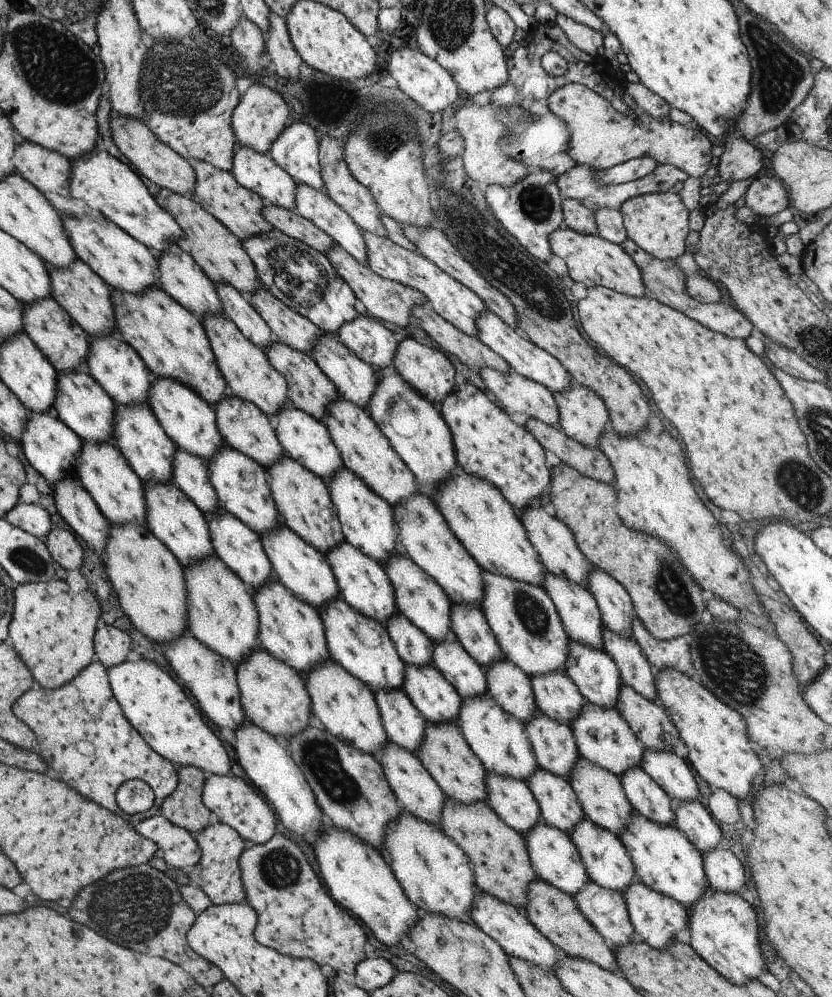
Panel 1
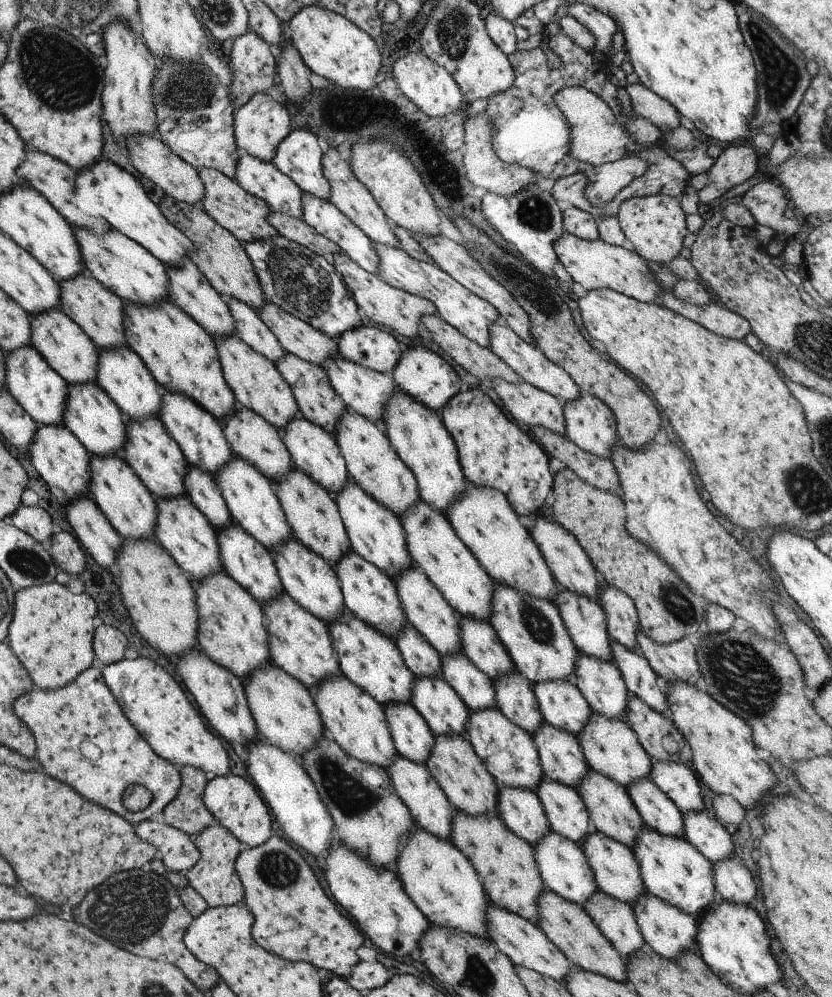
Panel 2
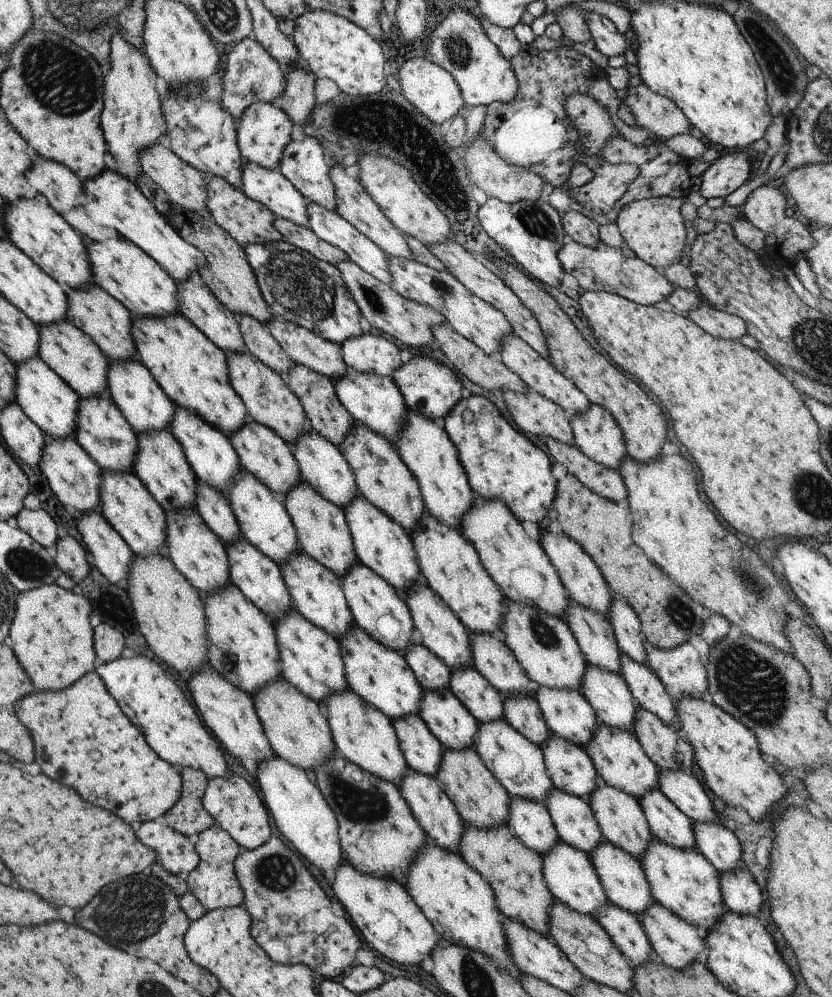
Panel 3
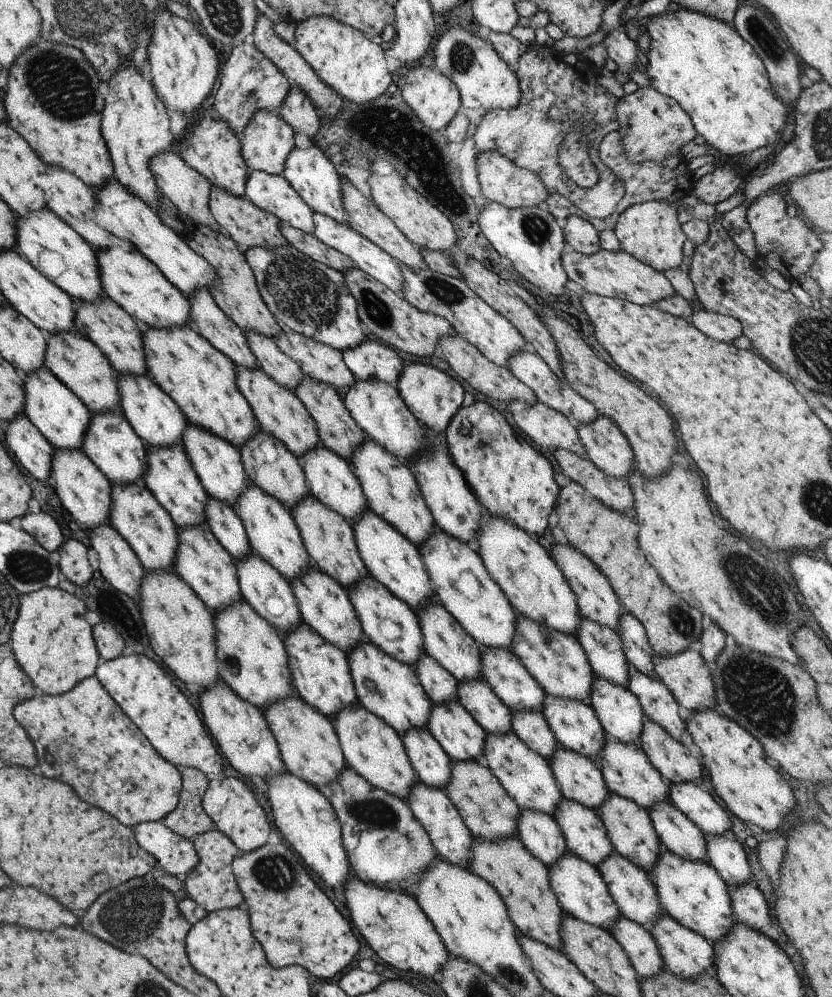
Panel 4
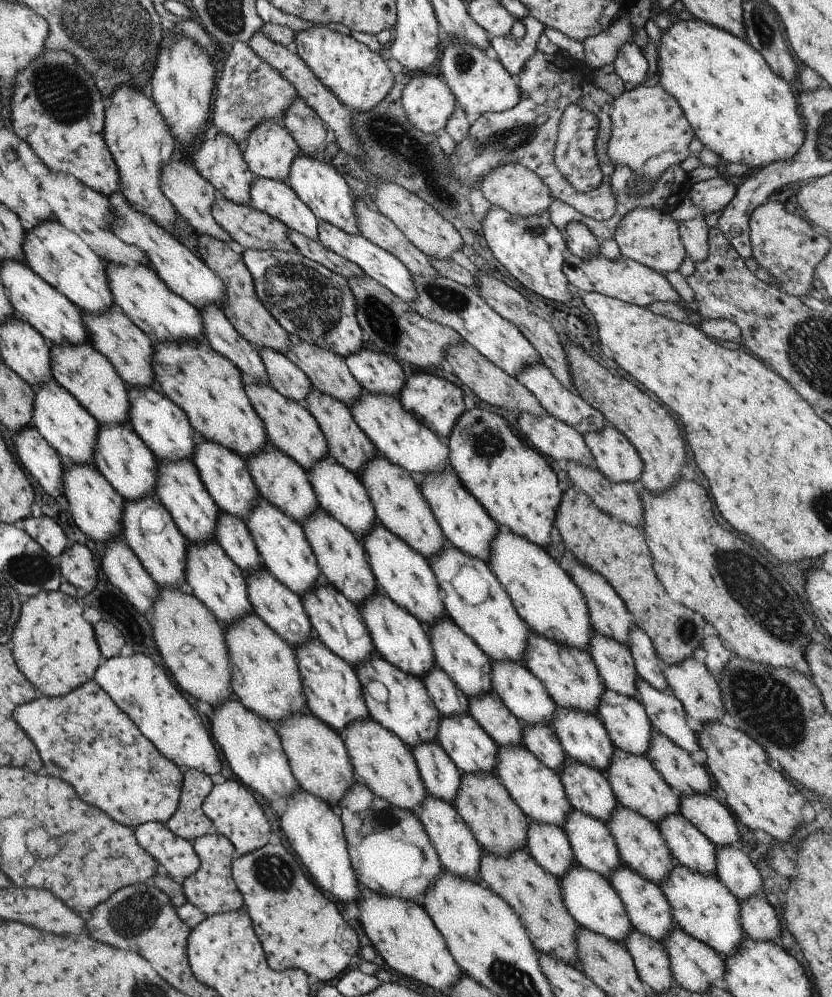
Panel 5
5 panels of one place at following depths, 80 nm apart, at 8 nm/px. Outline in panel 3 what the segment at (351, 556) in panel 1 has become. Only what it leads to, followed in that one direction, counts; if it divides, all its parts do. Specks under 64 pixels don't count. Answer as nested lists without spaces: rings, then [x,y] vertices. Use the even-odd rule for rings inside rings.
[[[359,560],[355,561],[340,578],[340,585],[349,607],[353,624],[361,627],[377,642],[404,654],[411,644],[409,635],[414,626],[404,600],[393,587]]]

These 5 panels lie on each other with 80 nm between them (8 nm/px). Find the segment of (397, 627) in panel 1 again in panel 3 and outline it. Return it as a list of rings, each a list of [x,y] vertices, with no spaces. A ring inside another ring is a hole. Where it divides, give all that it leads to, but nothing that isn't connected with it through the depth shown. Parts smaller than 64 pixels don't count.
[[[411,643],[404,650],[403,656],[422,689],[442,689],[448,686],[450,668],[421,643]]]

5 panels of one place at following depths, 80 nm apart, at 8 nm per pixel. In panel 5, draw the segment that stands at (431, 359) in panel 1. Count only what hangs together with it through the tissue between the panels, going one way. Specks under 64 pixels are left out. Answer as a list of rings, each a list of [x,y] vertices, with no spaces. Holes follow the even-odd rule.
[[[412,370],[409,376],[406,377],[397,397],[405,409],[439,437],[448,436],[454,422],[464,411],[462,395],[459,386],[437,376],[434,372]]]

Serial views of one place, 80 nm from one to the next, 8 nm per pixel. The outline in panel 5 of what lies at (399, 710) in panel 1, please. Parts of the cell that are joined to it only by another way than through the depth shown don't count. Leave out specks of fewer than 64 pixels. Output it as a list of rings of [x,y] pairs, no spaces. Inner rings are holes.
[[[421,741],[410,748],[427,793],[452,805],[460,785],[458,768],[435,741]]]

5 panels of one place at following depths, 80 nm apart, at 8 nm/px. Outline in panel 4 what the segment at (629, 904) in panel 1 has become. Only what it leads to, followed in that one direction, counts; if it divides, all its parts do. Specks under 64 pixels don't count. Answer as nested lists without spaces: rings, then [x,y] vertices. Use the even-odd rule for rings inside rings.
[[[662,911],[648,931],[655,941],[663,968],[670,973],[684,979],[690,979],[691,977],[696,977],[699,973],[711,971],[712,944],[703,939],[700,934],[694,933],[679,924],[667,913]]]

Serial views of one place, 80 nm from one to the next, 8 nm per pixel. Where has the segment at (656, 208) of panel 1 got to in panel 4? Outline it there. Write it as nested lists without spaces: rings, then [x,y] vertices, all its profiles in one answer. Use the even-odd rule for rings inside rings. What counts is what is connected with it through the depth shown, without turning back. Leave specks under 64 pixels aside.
[[[645,201],[644,203],[631,204],[617,216],[614,233],[620,242],[621,249],[633,255],[638,261],[663,272],[665,269],[678,267],[683,260],[683,242],[685,233],[677,221],[677,207],[679,202],[673,201]]]

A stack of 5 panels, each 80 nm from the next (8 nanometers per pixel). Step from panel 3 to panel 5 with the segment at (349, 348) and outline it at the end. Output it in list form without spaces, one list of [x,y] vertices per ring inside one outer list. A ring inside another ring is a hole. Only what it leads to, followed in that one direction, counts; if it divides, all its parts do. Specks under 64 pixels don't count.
[[[363,346],[361,350],[345,357],[345,366],[361,389],[397,396],[406,379],[403,370],[388,354],[368,347]]]

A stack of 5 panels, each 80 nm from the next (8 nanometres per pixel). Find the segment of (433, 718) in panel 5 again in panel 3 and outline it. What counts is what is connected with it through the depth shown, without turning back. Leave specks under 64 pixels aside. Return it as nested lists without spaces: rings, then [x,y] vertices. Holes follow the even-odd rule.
[[[355,624],[337,642],[347,688],[391,721],[408,714],[418,714],[421,710],[422,688],[407,666],[403,654],[377,642]]]

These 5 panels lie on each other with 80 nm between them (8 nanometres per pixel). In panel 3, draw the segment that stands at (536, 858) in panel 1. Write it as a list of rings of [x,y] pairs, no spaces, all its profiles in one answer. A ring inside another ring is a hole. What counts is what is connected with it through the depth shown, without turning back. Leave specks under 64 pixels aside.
[[[559,840],[552,849],[546,850],[540,856],[541,872],[553,899],[565,904],[571,910],[595,919],[596,912],[601,905],[607,903],[607,900],[588,855]]]

